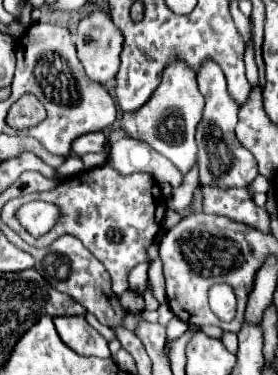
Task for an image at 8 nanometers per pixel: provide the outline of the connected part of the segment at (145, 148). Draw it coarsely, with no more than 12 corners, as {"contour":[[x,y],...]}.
{"contour":[[144,141],[110,143],[106,165],[120,175],[144,171],[172,187],[182,173]]}

